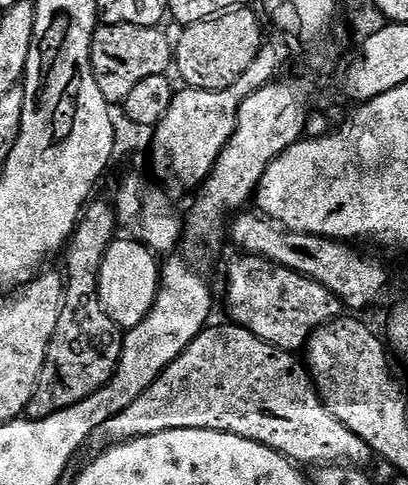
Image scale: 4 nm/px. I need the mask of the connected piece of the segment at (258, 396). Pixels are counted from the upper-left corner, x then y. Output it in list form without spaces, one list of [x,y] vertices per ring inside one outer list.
[[[225,324],[226,326],[214,325],[207,325],[206,329],[199,332],[196,340],[192,340],[192,344],[188,344],[188,348],[184,348],[184,352],[180,357],[172,360],[172,364],[168,364],[168,368],[164,368],[164,372],[160,372],[158,379],[144,392],[140,392],[140,397],[132,400],[132,404],[128,404],[128,408],[124,408],[124,412],[116,412],[116,416],[112,416],[112,420],[108,420],[103,424],[100,431],[100,438],[102,437],[106,441],[106,444],[131,442],[133,438],[156,436],[156,432],[196,428],[197,430],[215,430],[216,432],[224,432],[225,434],[235,434],[241,438],[259,442],[268,448],[272,448],[277,454],[284,455],[285,458],[290,459],[295,464],[307,462],[310,468],[336,466],[339,464],[349,464],[355,468],[362,468],[367,465],[365,463],[366,461],[371,461],[372,455],[368,444],[364,444],[364,440],[360,440],[360,436],[356,436],[356,432],[348,432],[348,428],[344,428],[344,424],[340,424],[340,420],[336,420],[336,416],[332,416],[332,412],[328,412],[328,408],[322,403],[322,398],[319,396],[317,388],[314,387],[314,379],[311,378],[309,369],[303,365],[297,353],[276,348],[272,344],[260,340],[260,336],[248,332],[242,326],[235,326],[233,324]]]

